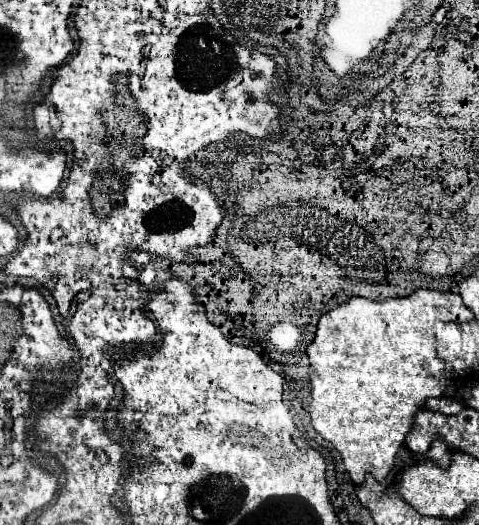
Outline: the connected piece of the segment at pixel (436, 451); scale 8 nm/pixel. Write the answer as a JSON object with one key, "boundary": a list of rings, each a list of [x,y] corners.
{"boundary":[[[435,440],[433,446],[431,446],[431,450],[429,450],[425,456],[419,456],[419,460],[423,460],[423,458],[431,458],[431,460],[435,460],[439,466],[449,466],[449,452],[451,452],[451,450],[447,448],[445,442]]]}

